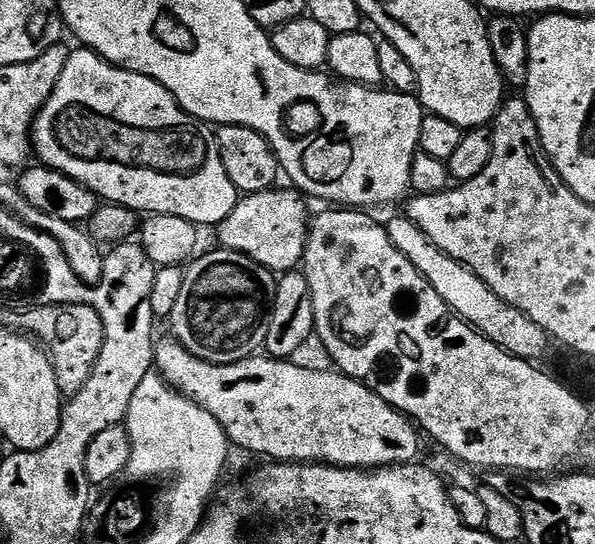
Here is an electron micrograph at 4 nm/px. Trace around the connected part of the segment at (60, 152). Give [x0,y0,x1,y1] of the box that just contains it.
[31,46,241,226]

